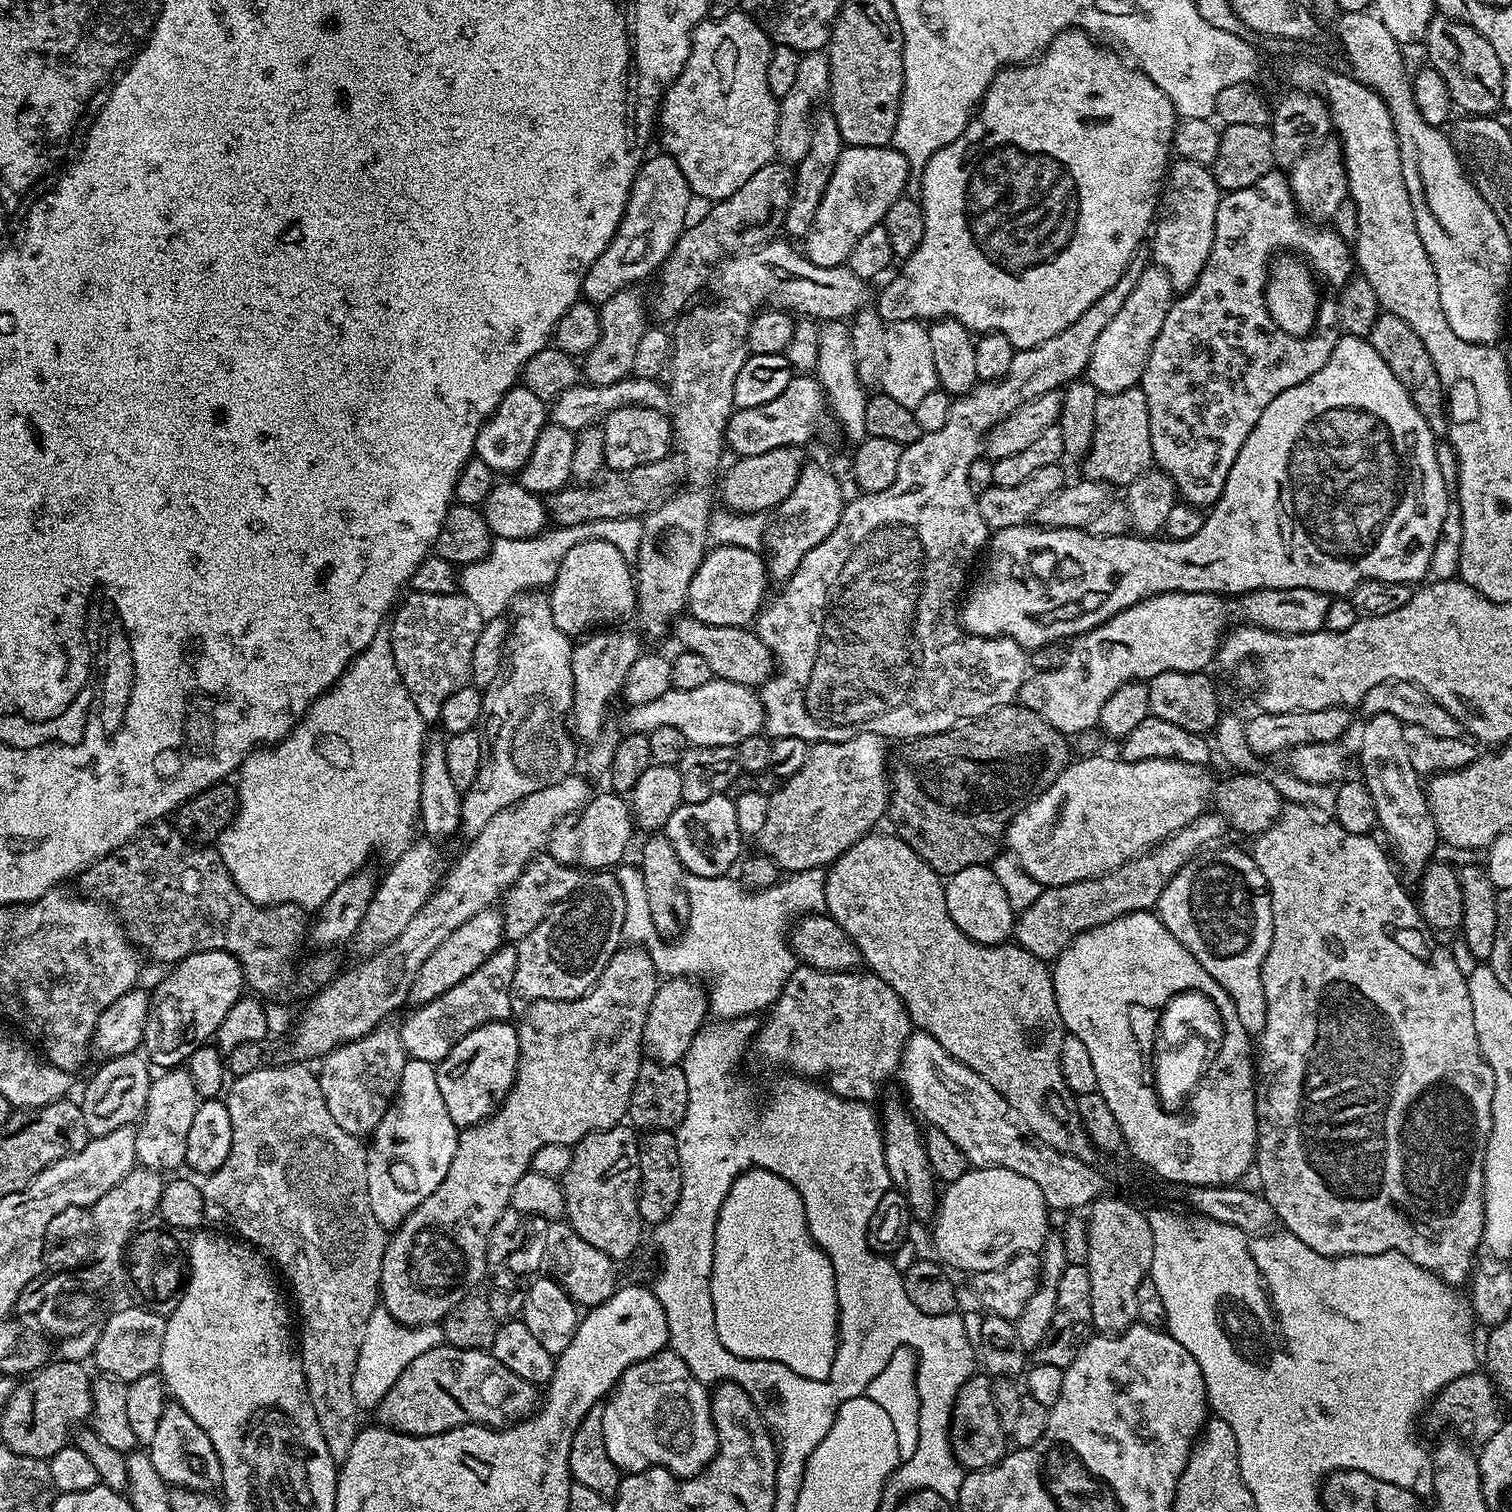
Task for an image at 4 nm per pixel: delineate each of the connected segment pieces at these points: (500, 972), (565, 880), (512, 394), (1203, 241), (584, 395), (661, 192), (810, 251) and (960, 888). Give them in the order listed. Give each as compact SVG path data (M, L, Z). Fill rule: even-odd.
M500 947L491 958L491 968L492 972L481 970L470 974L470 978L446 990L446 994L411 1009L413 1012L405 1018L404 1025L398 1028L404 1051L411 1059L437 1065L442 1058L446 1058L446 1054L450 1054L450 1050L462 1037L470 1034L470 1030L483 1024L493 1024L496 1020L507 1021L511 1017L508 1015L512 1012L514 1001L512 983L516 969L515 947Z
M547 854L530 861L519 880L502 897L505 937L512 942L526 938L526 934L530 934L530 930L534 930L534 926L538 926L538 922L542 922L542 918L546 918L546 914L558 906L558 902L570 898L579 890L582 883L579 871L579 867L558 862Z
M523 386L511 388L498 402L492 417L480 427L476 435L475 459L486 462L493 472L515 473L530 458L534 446L538 442L538 434L546 423L546 404L530 389Z
M1177 159L1169 167L1160 194L1158 219L1150 236L1150 256L1159 267L1168 271L1177 293L1189 292L1196 285L1198 274L1202 274L1206 266L1206 258L1210 258L1221 195L1222 189L1205 165Z
M630 375L624 380L613 384L590 384L577 382L570 390L562 390L550 404L551 423L562 426L572 433L581 432L584 428L599 425L614 410L626 406L642 406L650 410L668 412L670 408L670 392L667 387L660 385L659 379L638 378Z
M649 155L641 163L628 195L622 222L618 222L618 230L614 238L610 238L610 246L606 246L606 250L594 258L590 270L586 270L582 296L597 306L614 298L614 294L622 289L633 287L637 283L635 280L644 280L651 272L652 275L659 273L689 223L688 211L694 197L686 182L686 174L678 170L678 162L674 162L674 158L659 155Z
M845 147L834 166L834 174L830 174L830 186L826 186L826 194L822 194L812 228L803 241L802 248L808 260L823 268L844 264L850 250L854 250L854 242L858 242L866 230L881 223L886 210L905 195L908 180L908 163L897 148Z
M976 864L960 870L947 879L944 893L947 909L954 918L955 925L976 944L1003 944L1013 935L1016 913L991 867Z

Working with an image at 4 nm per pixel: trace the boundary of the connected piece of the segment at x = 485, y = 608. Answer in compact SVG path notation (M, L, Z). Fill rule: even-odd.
M631 516L625 520L594 520L591 524L575 524L569 528L556 526L551 529L553 532L545 530L539 536L532 536L528 540L526 538L493 539L486 559L479 560L473 564L463 565L459 569L458 584L462 592L470 598L470 601L478 606L482 620L493 620L499 616L504 616L509 611L512 599L519 596L521 592L540 590L545 586L551 585L562 566L562 558L566 558L566 554L570 549L582 542L591 539L610 542L614 546L618 546L618 552L622 554L622 558L626 558L630 562L636 561L638 558L638 548L642 546L643 525L643 519Z

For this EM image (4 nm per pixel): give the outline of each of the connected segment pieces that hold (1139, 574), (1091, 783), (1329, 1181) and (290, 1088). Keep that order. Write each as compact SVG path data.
M1341 335L1326 366L1322 366L1318 374L1310 374L1306 382L1290 386L1290 390L1282 390L1282 394L1278 394L1278 398L1274 398L1274 402L1270 402L1270 406L1262 410L1262 418L1258 418L1254 430L1250 430L1246 442L1242 442L1242 450L1238 450L1238 458L1234 458L1234 466L1230 466L1230 474L1226 478L1222 494L1211 505L1204 517L1202 530L1198 530L1194 538L1169 540L1139 534L1095 536L1082 528L1041 528L1031 523L993 531L986 548L988 565L985 566L980 581L976 585L973 583L963 597L962 607L958 612L960 626L971 636L1008 636L1026 650L1031 650L1071 641L1081 632L1088 632L1099 624L1105 624L1114 614L1134 606L1147 596L1167 592L1214 592L1235 598L1258 588L1309 588L1339 598L1343 592L1344 595L1351 594L1363 580L1415 585L1416 580L1423 581L1423 576L1429 575L1431 555L1434 554L1450 501L1450 488L1449 485L1448 488L1444 485L1444 472L1436 457L1436 444L1437 437L1433 436L1430 426L1426 426L1426 418L1418 414L1418 406L1414 406L1410 394L1406 394L1402 382L1394 378L1390 366L1382 362L1378 350L1374 350L1374 346L1365 337Z
M1088 756L1085 760L1073 759L1068 767L1062 770L1062 774L1058 774L1058 778L1054 778L1054 782L1050 782L1050 786L1046 790L1042 790L1042 794L1038 794L1033 798L1010 821L1006 833L1007 851L1013 860L1017 860L1020 863L1022 870L1026 870L1026 874L1030 874L1030 878L1034 878L1034 882L1038 882L1044 888L1062 886L1070 882L1078 882L1079 880L1106 874L1110 870L1130 862L1134 857L1141 856L1149 848L1154 848L1157 844L1164 843L1168 837L1173 836L1178 830L1182 830L1182 826L1194 822L1194 818L1198 818L1204 813L1214 796L1214 779L1212 780L1211 774L1207 772L1208 770L1207 767L1198 764L1187 764L1177 760L1143 760L1142 762L1131 764L1119 758L1111 760L1108 756Z
M1288 802L1280 811L1280 817L1265 832L1259 833L1250 847L1250 855L1253 862L1262 870L1262 874L1268 883L1268 897L1272 903L1272 941L1270 950L1262 962L1262 990L1266 994L1266 1026L1258 1037L1258 1079L1256 1082L1256 1159L1255 1171L1260 1171L1259 1191L1270 1202L1272 1213L1276 1215L1281 1225L1285 1224L1287 1231L1296 1236L1306 1246L1323 1256L1369 1256L1379 1252L1401 1252L1410 1258L1418 1266L1428 1269L1440 1279L1453 1286L1469 1279L1474 1267L1474 1257L1477 1255L1476 1247L1481 1247L1484 1238L1484 1159L1486 1158L1486 1146L1492 1129L1492 1103L1494 1102L1494 1070L1486 1062L1482 1050L1478 1046L1478 1034L1474 1034L1474 1006L1470 1006L1470 990L1468 989L1468 977L1465 969L1456 965L1456 960L1444 948L1436 948L1436 940L1433 929L1424 921L1424 915L1420 912L1420 905L1406 889L1400 885L1397 869L1390 859L1389 853L1384 853L1384 848L1378 841L1372 840L1371 835L1350 834L1342 825L1335 822L1323 824L1312 817L1308 808L1303 808L1303 803Z
M304 1062L287 1063L280 1064L277 1068L262 1066L250 1074L235 1077L227 1085L226 1103L230 1110L230 1130L234 1130L234 1138L226 1162L222 1162L218 1171L207 1173L205 1180L208 1181L202 1184L205 1200L204 1219L212 1226L223 1226L225 1229L233 1228L233 1230L228 1230L235 1233L239 1239L267 1254L271 1263L279 1269L282 1276L282 1271L284 1271L285 1277L283 1276L283 1279L286 1284L286 1279L288 1279L288 1284L292 1287L293 1297L291 1296L291 1299L294 1301L295 1311L296 1308L300 1311L300 1320L298 1316L298 1351L306 1378L306 1390L310 1394L310 1406L314 1406L314 1414L318 1414L318 1426L322 1426L322 1438L326 1438L326 1446L329 1448L330 1454L337 1462L343 1462L350 1454L350 1446L354 1446L356 1433L362 1427L362 1421L356 1417L358 1407L354 1398L353 1378L355 1367L358 1364L359 1351L362 1350L363 1338L366 1336L367 1323L372 1312L378 1307L380 1300L380 1275L382 1274L386 1230L380 1225L378 1218L374 1218L374 1210L370 1210L368 1149L365 1141L361 1137L342 1130L342 1126L338 1126L338 1122L334 1122L334 1118L330 1114L330 1106L326 1106L326 1098L322 1094L320 1077L313 1069L311 1072L308 1069L311 1067Z

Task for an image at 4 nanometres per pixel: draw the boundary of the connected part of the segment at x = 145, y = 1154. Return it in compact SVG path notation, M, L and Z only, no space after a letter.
M167 1069L153 1079L135 1136L137 1161L143 1167L167 1172L166 1170L184 1164L187 1135L190 1134L191 1123L194 1122L194 1112L199 1101L200 1097L187 1069Z

